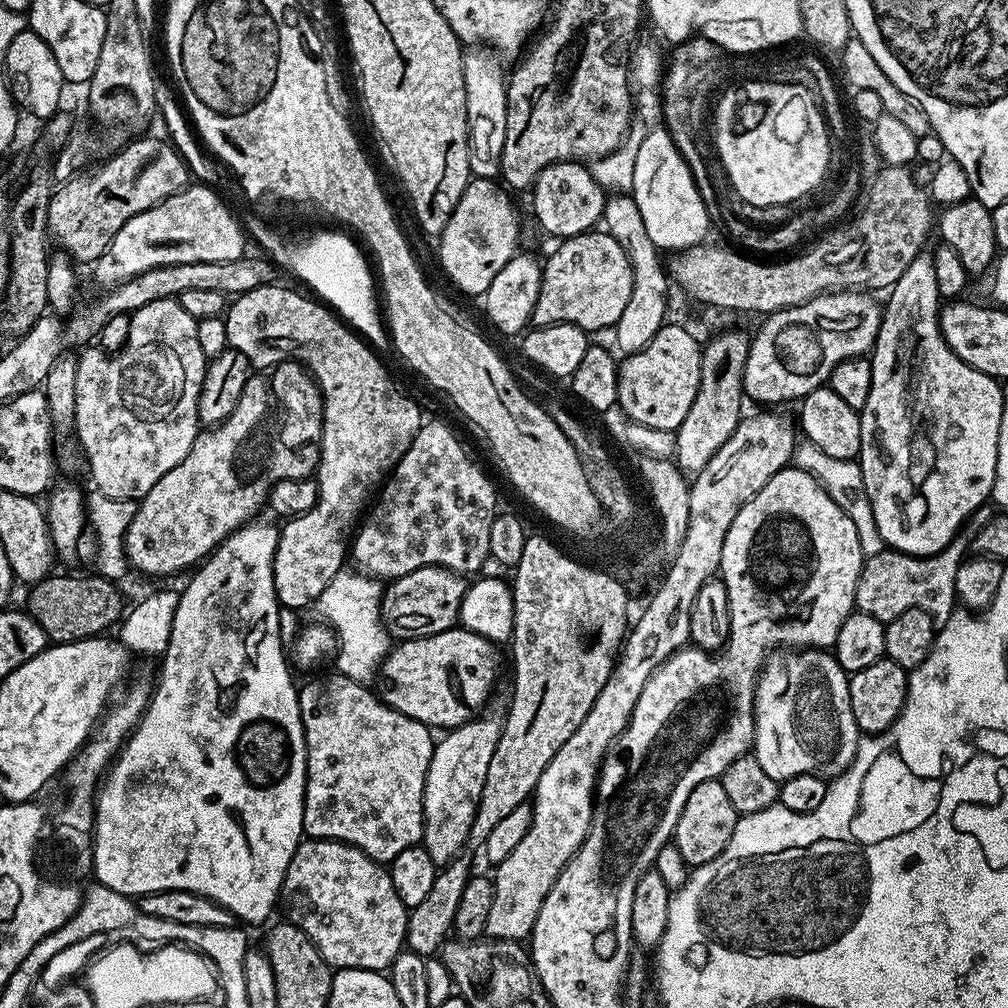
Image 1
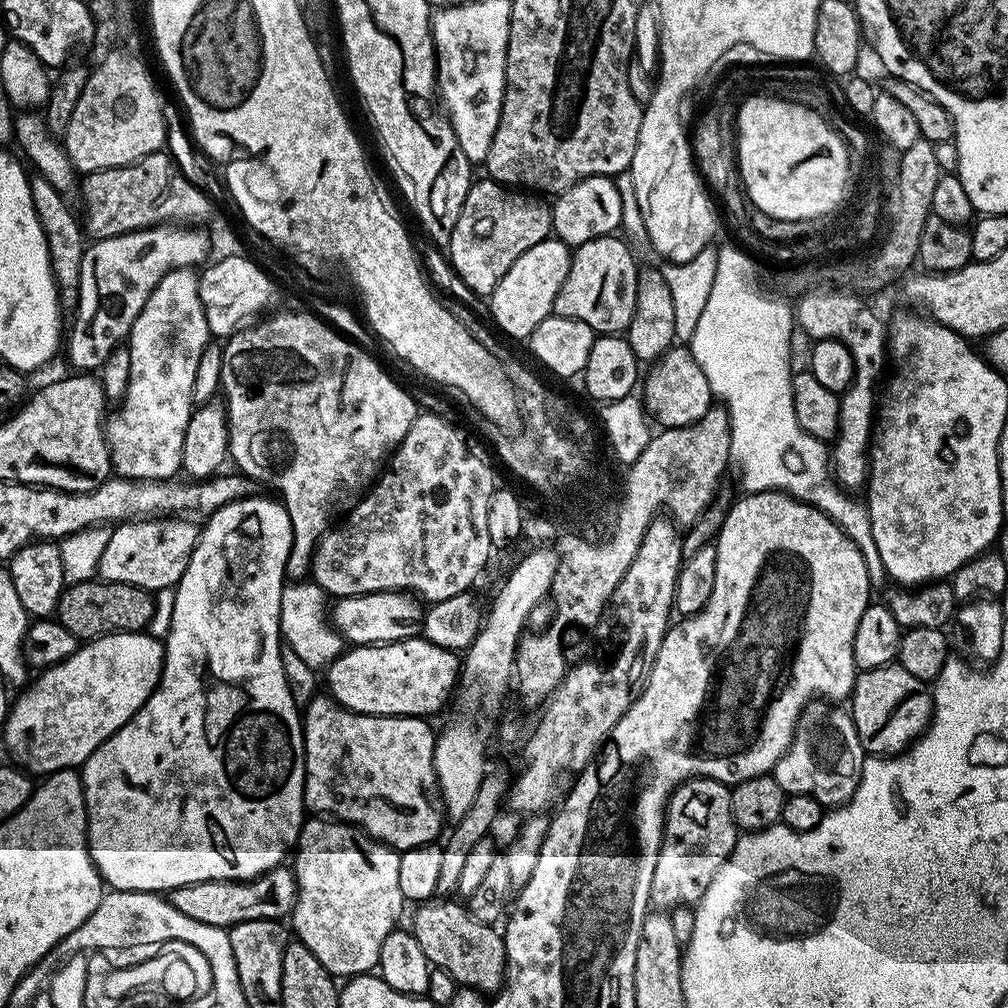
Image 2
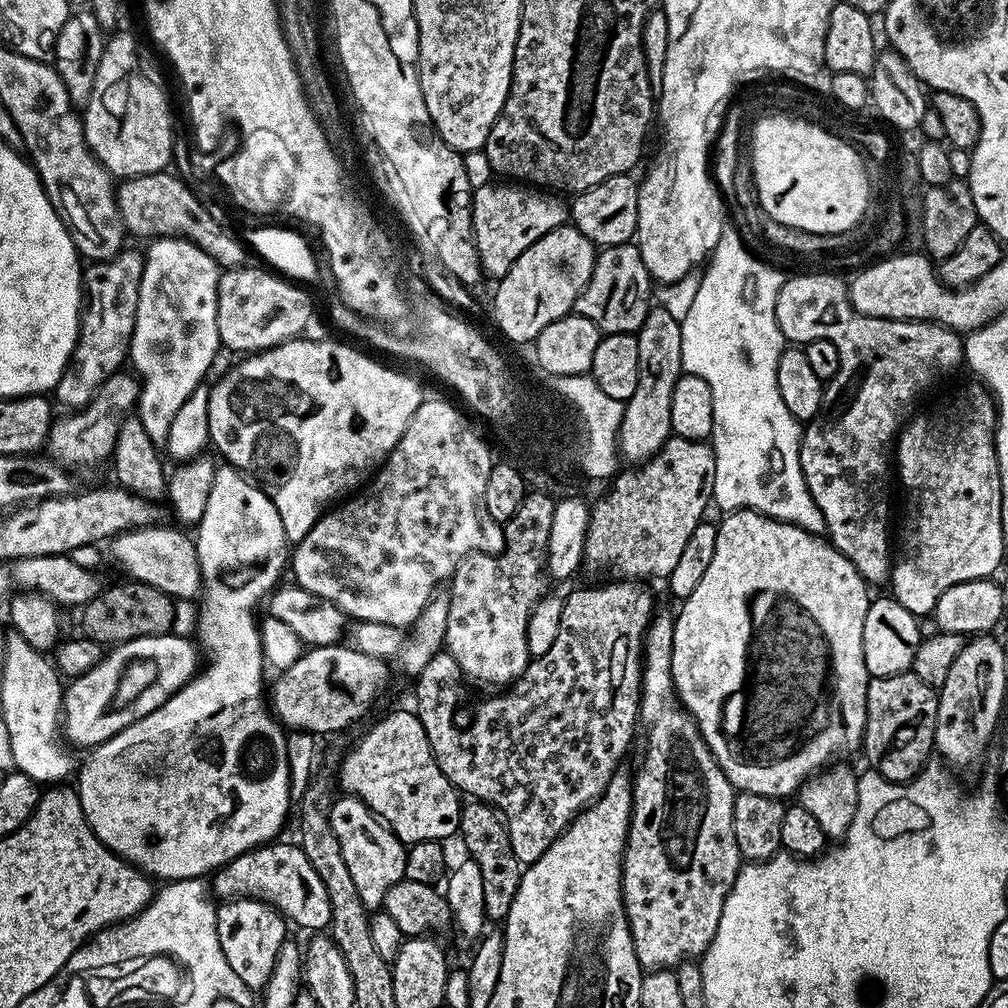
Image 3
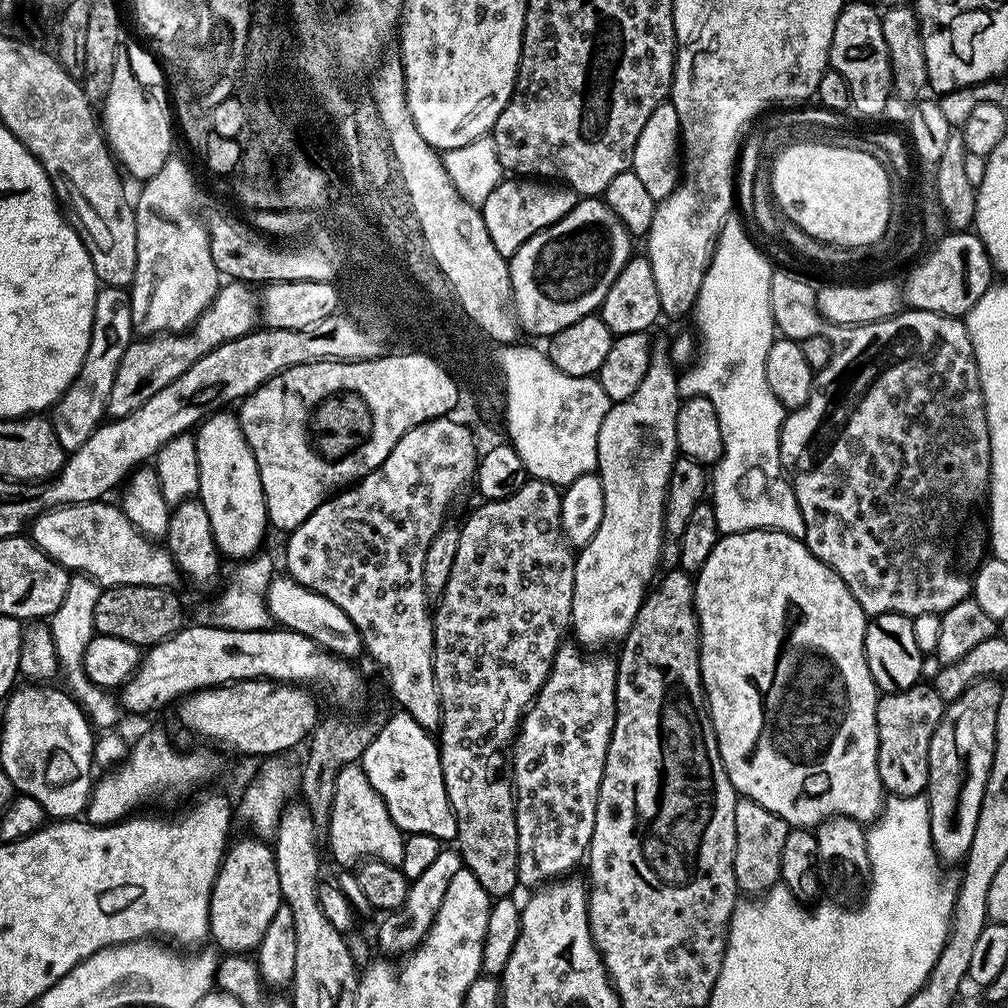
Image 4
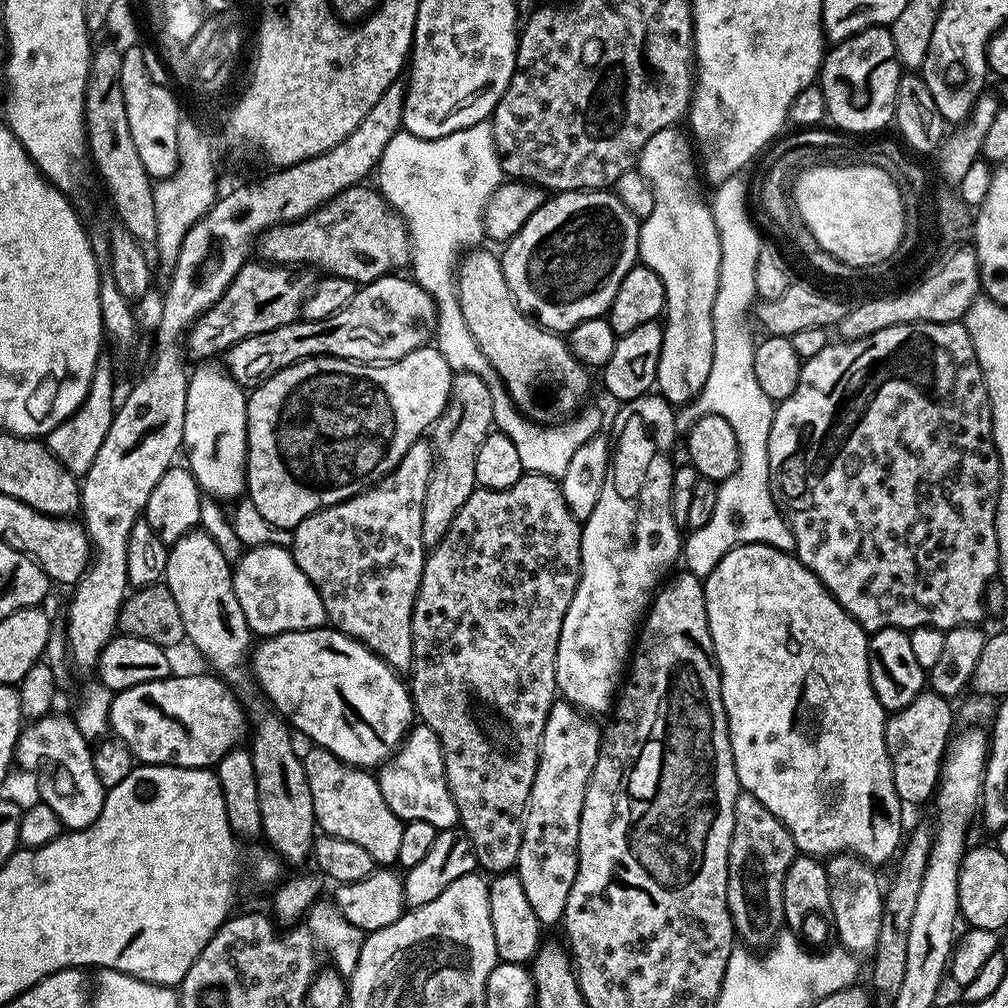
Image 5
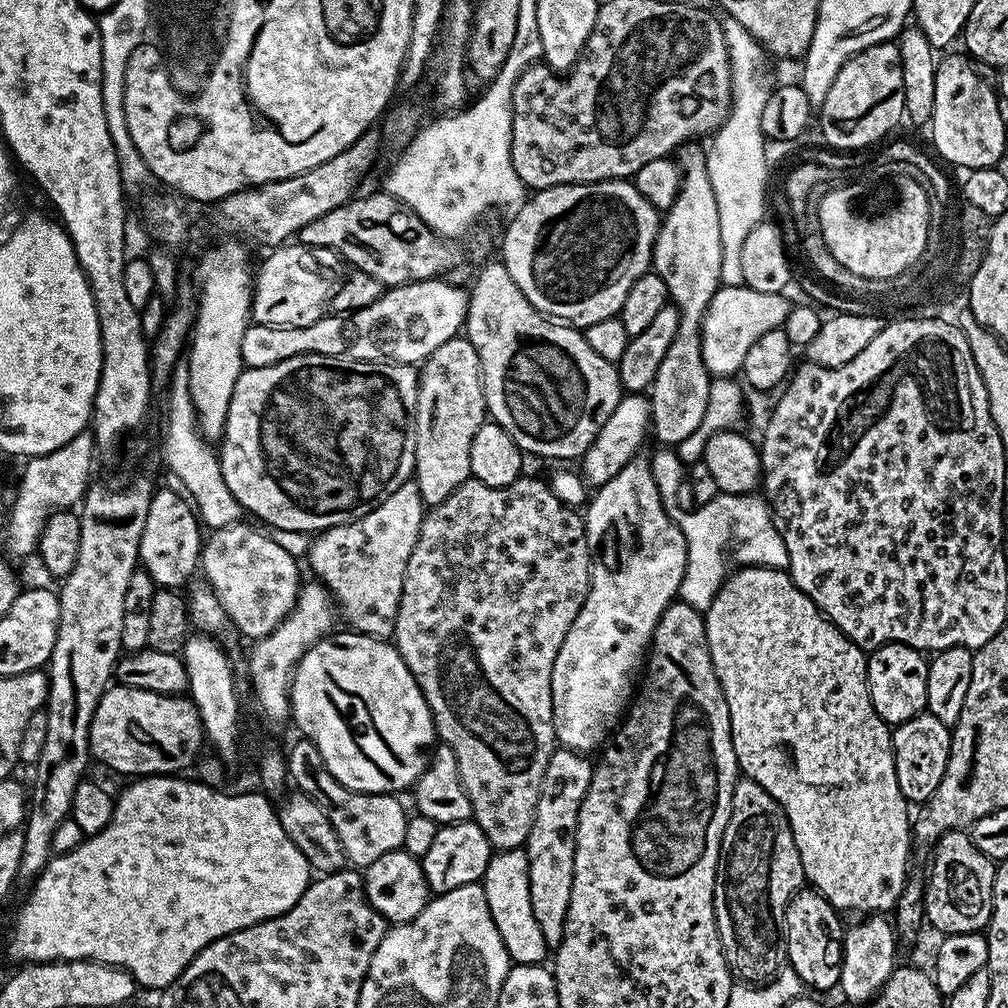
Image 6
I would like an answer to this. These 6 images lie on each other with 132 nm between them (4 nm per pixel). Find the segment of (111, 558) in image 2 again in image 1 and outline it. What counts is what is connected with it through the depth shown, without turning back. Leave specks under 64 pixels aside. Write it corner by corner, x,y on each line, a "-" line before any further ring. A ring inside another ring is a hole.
287,359
283,364
275,365
269,372
272,373
269,374
268,380
264,376
249,375
246,386
242,390
242,398
238,398
238,406
234,406
230,418
226,418
221,424
201,431
194,446
190,446
190,454
186,454
186,458
182,458
182,462
178,466
174,466
174,470
170,470
170,474
162,474
162,478
158,478
158,482
154,482
154,490
150,490
150,494
146,494
143,500
137,503
134,518
130,522
127,534
124,535
124,554
131,567
133,564
138,571
145,572
148,576
172,576
175,572
182,571
183,568
191,569
193,566
199,565
201,561
212,555
216,545
225,536
244,527
255,517
252,515
260,507
265,507
268,495
276,483
286,479
306,480
315,473
320,461
320,435
324,429
324,398
320,394
320,388
316,385
312,373
295,360

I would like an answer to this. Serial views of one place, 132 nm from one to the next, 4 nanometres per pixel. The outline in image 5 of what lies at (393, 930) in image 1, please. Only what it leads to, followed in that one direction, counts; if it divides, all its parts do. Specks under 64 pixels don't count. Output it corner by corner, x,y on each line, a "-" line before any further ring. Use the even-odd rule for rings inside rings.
315,746
309,749
308,753
303,753
302,759
306,778
310,782
310,798
314,798
319,831
325,836
337,836
362,846
362,850
366,850
377,865
395,865
404,824
396,817
394,810
386,806
379,779
371,771
343,763
330,754
330,750

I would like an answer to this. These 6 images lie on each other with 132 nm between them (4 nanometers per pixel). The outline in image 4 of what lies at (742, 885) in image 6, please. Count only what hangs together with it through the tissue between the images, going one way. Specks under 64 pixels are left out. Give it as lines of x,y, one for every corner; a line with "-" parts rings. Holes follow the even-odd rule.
747,798
737,799
734,806
734,830
736,845
734,846
734,878
736,887
744,894
763,894
775,886
780,880
782,866
782,846
786,843
789,824
778,814
766,810
758,802

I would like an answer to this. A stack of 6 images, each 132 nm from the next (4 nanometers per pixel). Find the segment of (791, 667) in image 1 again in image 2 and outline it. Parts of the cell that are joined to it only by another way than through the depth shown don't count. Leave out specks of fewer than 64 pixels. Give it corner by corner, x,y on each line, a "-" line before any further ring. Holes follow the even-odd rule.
813,702
801,714
786,754
770,773
788,796
806,794
825,806
839,806
852,799
864,772
866,753
858,742
851,711
840,708
828,702

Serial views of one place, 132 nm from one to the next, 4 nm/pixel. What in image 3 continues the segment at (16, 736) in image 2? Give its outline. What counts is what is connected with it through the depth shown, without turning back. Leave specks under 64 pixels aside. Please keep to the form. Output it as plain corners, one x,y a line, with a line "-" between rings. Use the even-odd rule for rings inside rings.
143,636
127,640
121,644
109,647
103,658
98,661
86,674
75,677
72,684
62,692
62,731
69,743
77,749
91,750
97,744
106,742
114,734
126,730
138,718
146,718
158,706
162,706
172,697
181,686
191,680
198,671
196,664
198,648
187,636

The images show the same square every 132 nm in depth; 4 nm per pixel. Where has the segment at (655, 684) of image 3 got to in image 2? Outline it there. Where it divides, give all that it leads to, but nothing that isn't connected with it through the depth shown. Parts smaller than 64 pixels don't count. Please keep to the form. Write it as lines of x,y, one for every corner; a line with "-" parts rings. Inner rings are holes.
697,778
681,784
668,800
668,811
664,813
664,837
654,866
651,907
656,910
671,910
699,904
706,886
718,874
718,870
728,861
738,839
738,829
732,817
729,785
719,784
717,780

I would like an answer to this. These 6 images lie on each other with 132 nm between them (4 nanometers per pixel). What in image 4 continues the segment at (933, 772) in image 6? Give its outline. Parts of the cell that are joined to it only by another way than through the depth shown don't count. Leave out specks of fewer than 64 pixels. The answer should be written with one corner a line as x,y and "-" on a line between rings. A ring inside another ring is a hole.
917,682
914,686
910,686
901,692
889,692
881,695
876,701
876,725
878,726
878,754
876,761
878,762
878,778
882,782
885,793
888,796
919,796
927,789
928,786
928,751
930,750
930,738
934,734
934,730
938,726
938,722
944,716
946,702
942,698
938,698
938,690
932,688
931,683

